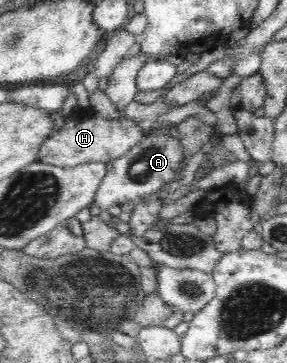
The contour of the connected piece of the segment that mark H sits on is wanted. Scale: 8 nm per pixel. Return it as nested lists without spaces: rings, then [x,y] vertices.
[[[76,107],[72,115],[66,119],[63,128],[55,130],[50,134],[50,137],[42,144],[36,161],[42,163],[52,164],[53,166],[60,166],[63,168],[74,168],[86,162],[112,162],[116,158],[122,158],[126,152],[130,152],[132,148],[136,148],[138,144],[142,144],[142,139],[146,138],[141,128],[135,124],[133,120],[122,118],[121,120],[108,120],[96,115],[95,111],[90,111],[90,107],[86,110],[84,108]]]

